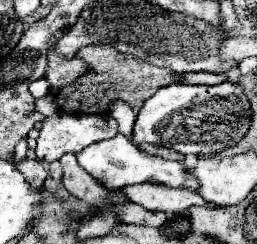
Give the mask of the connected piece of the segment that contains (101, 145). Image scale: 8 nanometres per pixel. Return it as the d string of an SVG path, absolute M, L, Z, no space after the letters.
M116 134L110 140L102 140L96 142L88 148L84 148L82 152L76 154L80 166L100 184L104 184L108 190L116 190L116 188L124 188L128 184L138 184L138 182L148 182L148 180L156 180L162 184L168 184L172 188L186 188L196 192L196 188L200 186L196 176L192 176L190 170L186 170L180 162L168 162L156 156L150 156L146 152L142 152L136 144L132 144L126 136Z

